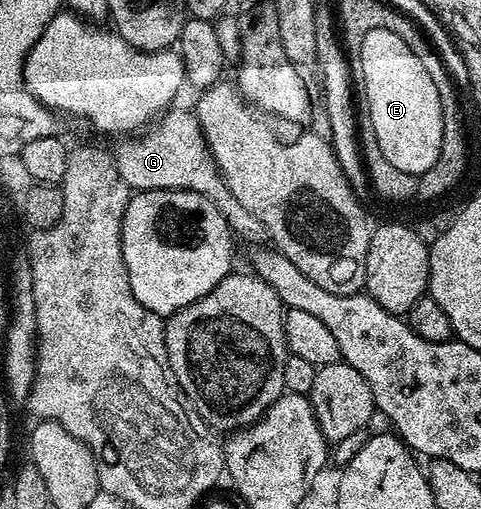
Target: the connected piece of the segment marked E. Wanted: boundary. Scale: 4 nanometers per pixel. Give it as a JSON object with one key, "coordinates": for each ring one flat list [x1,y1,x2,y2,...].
{"coordinates":[[375,29,362,39,358,58,364,76,364,97,374,123,378,147,386,160,403,173,422,174,434,166,442,151,443,115,438,90,422,62,394,35]]}

